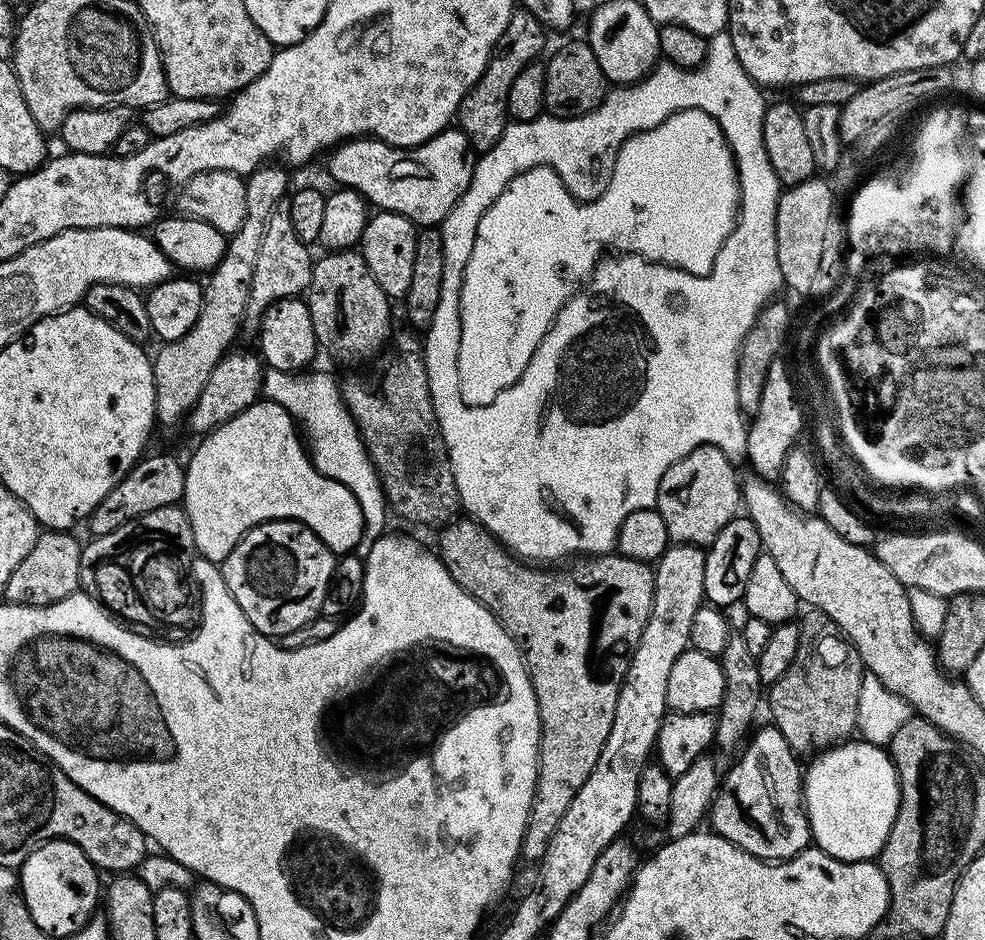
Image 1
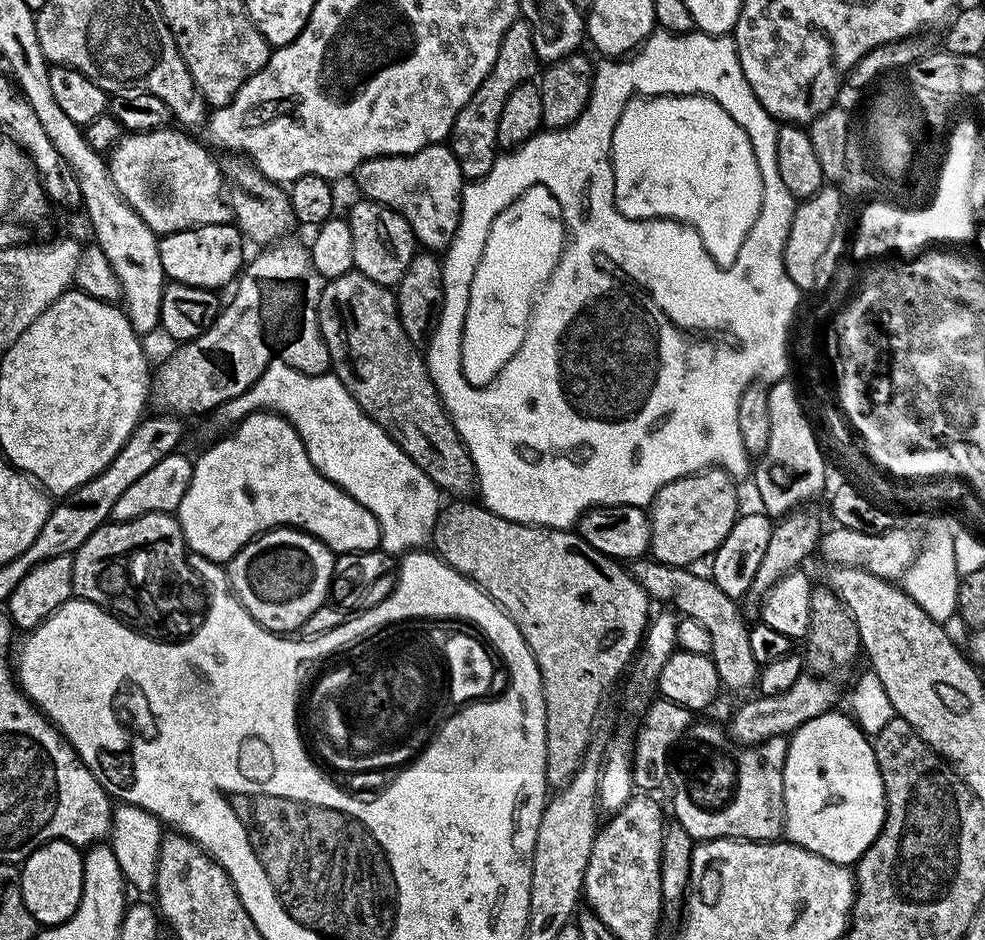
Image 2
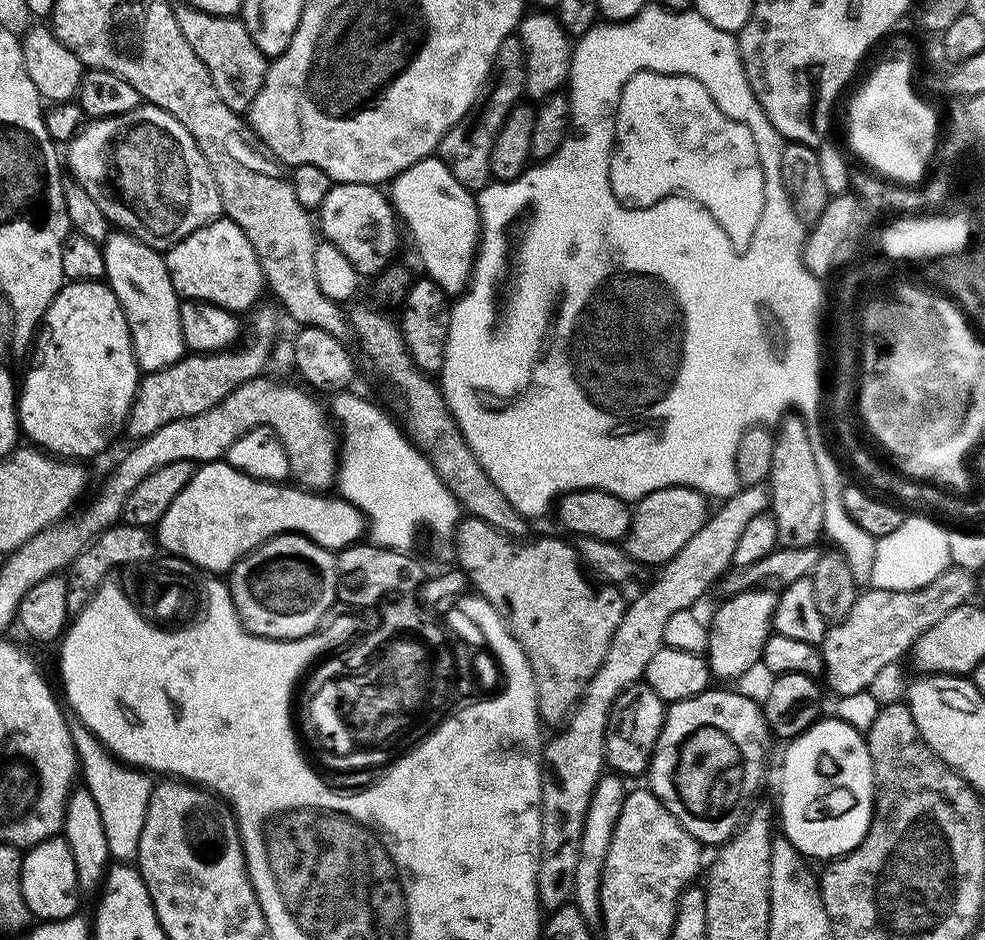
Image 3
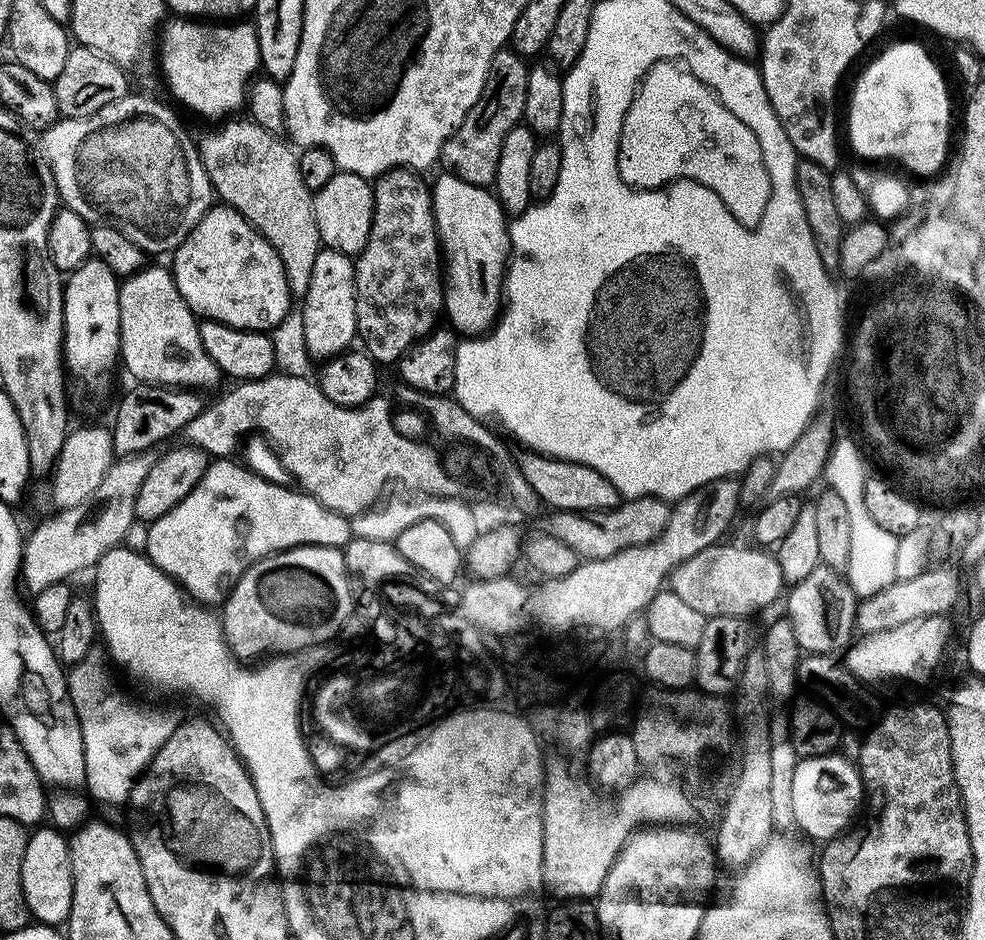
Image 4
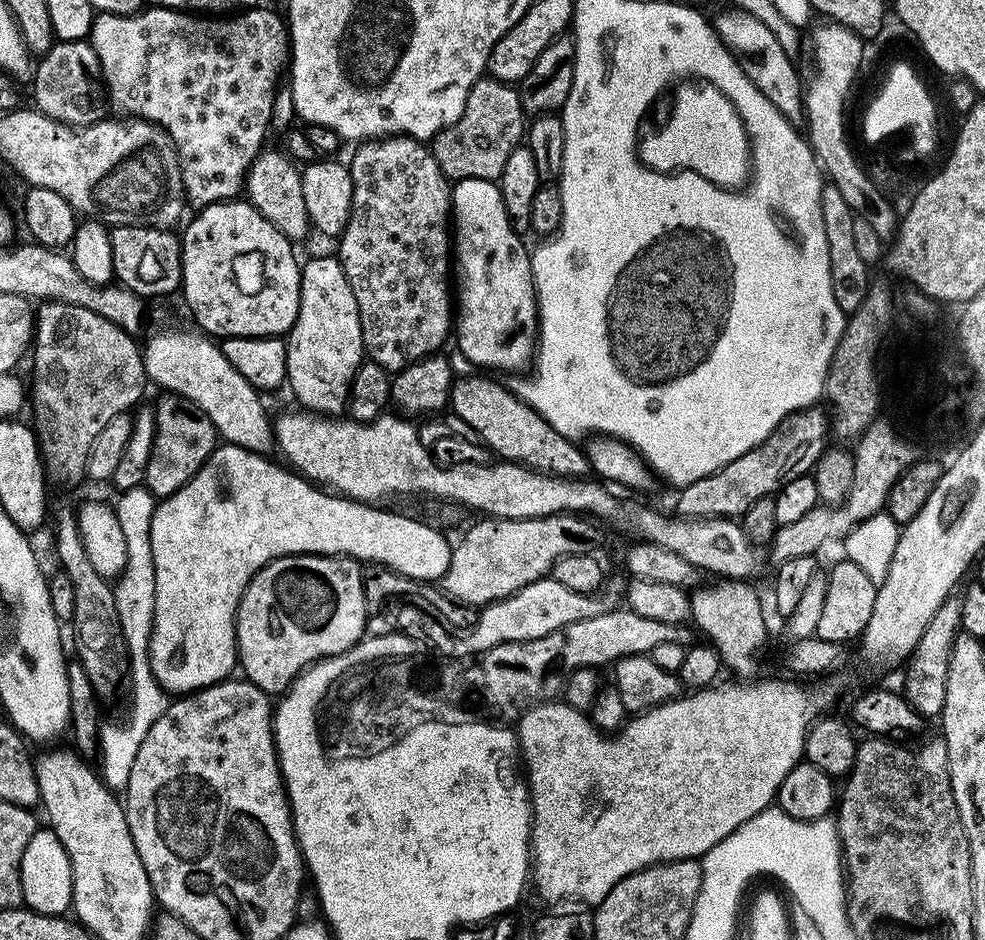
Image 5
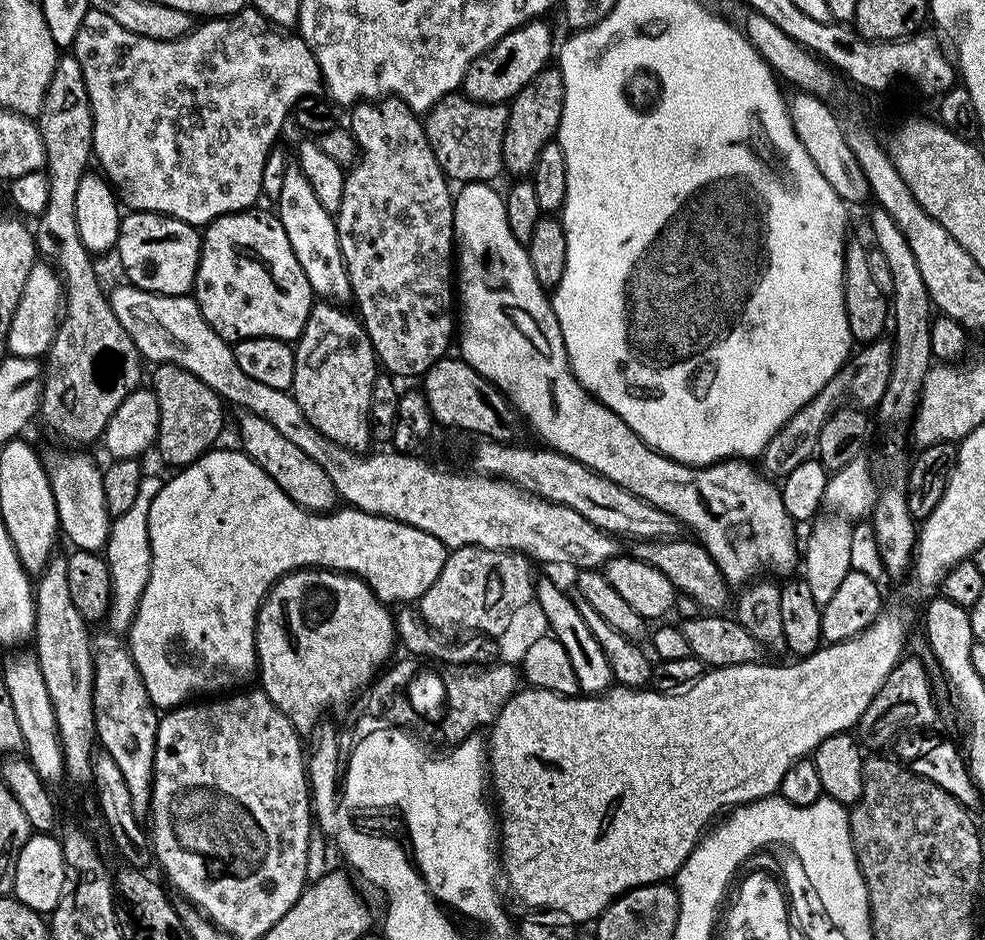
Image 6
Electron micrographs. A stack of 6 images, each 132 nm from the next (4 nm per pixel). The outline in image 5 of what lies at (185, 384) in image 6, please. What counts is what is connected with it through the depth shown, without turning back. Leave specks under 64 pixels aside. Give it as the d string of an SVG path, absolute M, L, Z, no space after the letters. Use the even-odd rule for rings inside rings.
M161 395L161 400L154 404L156 413L156 433L154 446L150 450L150 462L146 462L146 478L143 487L152 491L152 495L163 498L182 490L194 474L212 456L218 447L218 433L214 422L181 396Z

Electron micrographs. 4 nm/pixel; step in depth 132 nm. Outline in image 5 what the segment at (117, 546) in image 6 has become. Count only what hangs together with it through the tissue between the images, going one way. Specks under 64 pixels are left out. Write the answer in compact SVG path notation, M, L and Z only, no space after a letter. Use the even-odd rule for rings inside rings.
M143 486L120 492L117 497L114 511L126 542L126 566L115 581L112 593L118 606L118 622L128 647L132 701L128 704L128 717L125 720L101 723L98 775L109 788L123 790L130 782L130 769L134 767L134 758L138 758L138 746L142 746L142 738L146 738L150 726L162 718L170 703L170 696L154 678L148 657L150 634L154 626L154 550L150 550L150 522L154 518L158 500L150 489Z

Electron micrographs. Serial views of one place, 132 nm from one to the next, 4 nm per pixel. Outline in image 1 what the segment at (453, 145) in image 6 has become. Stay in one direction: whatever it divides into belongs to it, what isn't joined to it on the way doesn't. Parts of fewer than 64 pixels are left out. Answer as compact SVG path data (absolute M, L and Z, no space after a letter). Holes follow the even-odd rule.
M522 6L517 7L516 11L510 14L510 22L506 22L506 30L502 30L502 38L498 38L498 42L492 47L492 56L488 59L486 70L482 70L482 78L478 78L478 82L474 82L466 98L462 98L460 108L456 112L456 120L460 131L466 134L466 138L477 153L490 150L490 146L494 146L494 142L502 138L502 130L510 122L508 115L510 85L514 83L514 78L518 78L518 74L522 74L522 70L526 70L526 66L535 64L541 59L540 51L544 48L544 35L546 35L544 24L538 22L538 18L534 18L534 14L530 14Z

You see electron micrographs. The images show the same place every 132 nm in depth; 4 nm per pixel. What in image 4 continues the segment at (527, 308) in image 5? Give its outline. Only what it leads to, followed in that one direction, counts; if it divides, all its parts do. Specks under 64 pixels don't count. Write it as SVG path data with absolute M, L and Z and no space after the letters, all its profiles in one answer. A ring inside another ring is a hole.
M451 178L441 179L441 184L438 183L434 188L434 195L432 197L432 209L434 210L434 218L436 219L436 232L440 235L440 251L442 253L442 275L444 277L444 310L443 315L448 316L447 323L451 325L457 333L463 334L465 337L471 338L473 336L481 335L488 331L493 324L496 323L502 311L502 297L504 295L504 274L508 267L510 253L512 251L512 239L508 236L508 229L510 227L509 217L506 215L504 208L496 200L495 191L491 187L483 184L471 184L470 182L462 182L461 180L454 180Z

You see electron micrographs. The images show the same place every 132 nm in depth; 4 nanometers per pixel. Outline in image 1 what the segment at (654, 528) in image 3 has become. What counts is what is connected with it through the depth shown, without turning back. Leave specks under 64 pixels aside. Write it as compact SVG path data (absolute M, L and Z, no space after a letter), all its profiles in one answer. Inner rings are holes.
M703 444L662 474L655 510L662 514L672 544L712 544L714 538L722 534L722 526L741 511L742 480L736 477L736 468L732 464L735 464L733 457L723 450L713 444Z

